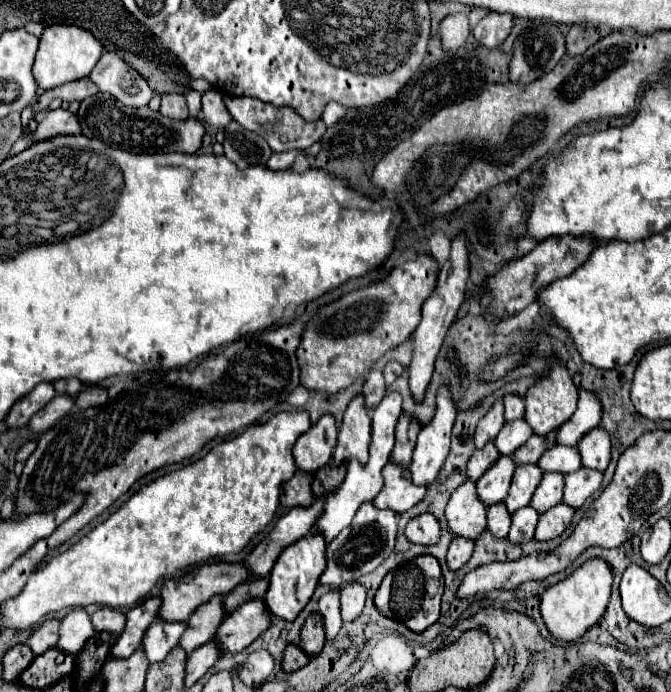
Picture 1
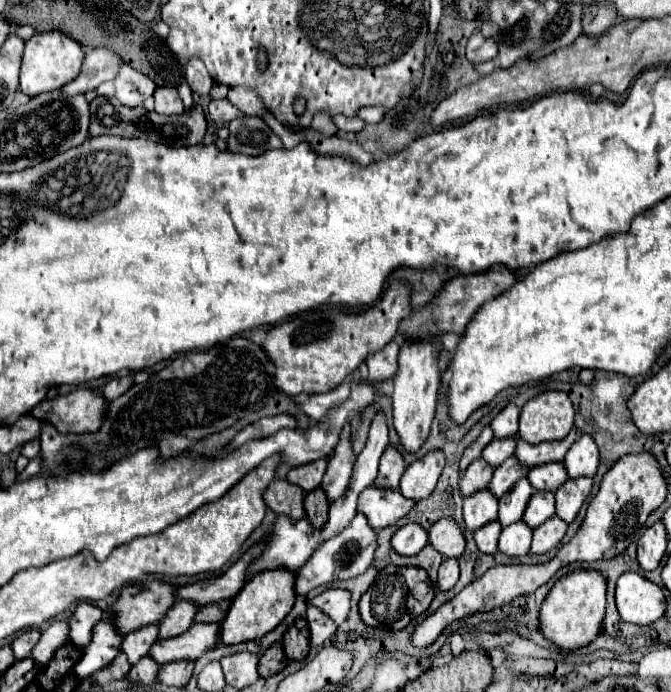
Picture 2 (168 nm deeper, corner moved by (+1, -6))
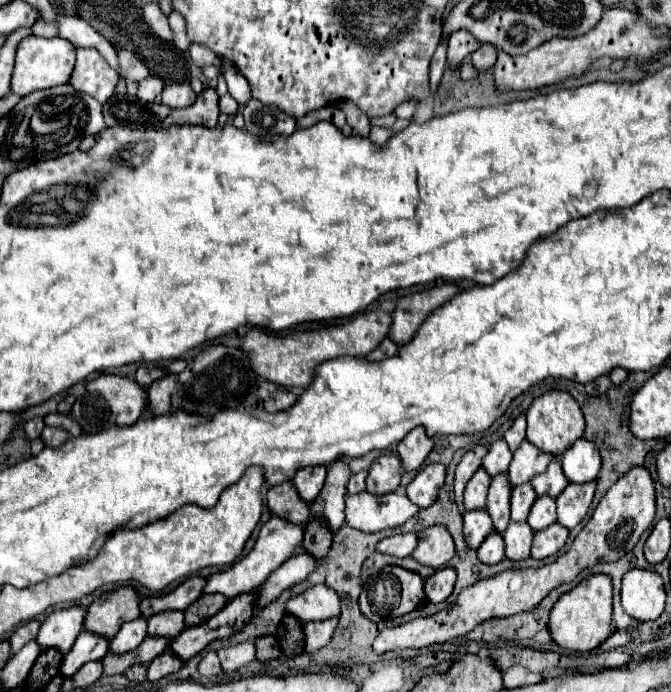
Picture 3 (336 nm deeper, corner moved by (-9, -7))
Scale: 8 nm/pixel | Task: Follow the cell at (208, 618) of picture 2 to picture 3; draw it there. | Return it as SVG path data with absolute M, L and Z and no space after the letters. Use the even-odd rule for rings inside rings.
M206 594L206 596L202 596L194 604L190 604L190 608L184 610L186 626L202 624L204 620L208 620L216 612L220 612L224 608L224 604L226 604L226 598L222 594Z

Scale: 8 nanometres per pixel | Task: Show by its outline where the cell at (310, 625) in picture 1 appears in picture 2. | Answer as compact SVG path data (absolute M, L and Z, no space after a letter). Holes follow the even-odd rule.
M296 619L296 623L284 633L284 653L292 661L304 661L310 653L310 627L306 619Z

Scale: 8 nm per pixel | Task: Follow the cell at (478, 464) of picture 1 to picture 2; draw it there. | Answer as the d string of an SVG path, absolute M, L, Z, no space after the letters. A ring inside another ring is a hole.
M482 457L474 459L470 463L470 467L464 471L464 475L460 477L460 491L462 491L462 495L468 497L474 491L480 491L480 489L488 487L488 483L492 479L492 471L494 471L494 467L490 463L486 463Z

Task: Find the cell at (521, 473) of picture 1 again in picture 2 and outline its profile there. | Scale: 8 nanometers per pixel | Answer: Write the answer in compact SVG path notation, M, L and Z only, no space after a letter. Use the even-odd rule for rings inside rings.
M520 479L508 493L504 493L500 497L500 513L498 513L498 521L502 527L512 525L516 521L522 519L524 511L526 511L526 503L530 499L530 495L534 493L534 487L528 483L528 479Z

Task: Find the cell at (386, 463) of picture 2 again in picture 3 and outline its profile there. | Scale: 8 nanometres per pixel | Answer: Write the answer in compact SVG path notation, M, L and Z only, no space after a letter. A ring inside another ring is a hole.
M382 454L378 456L370 470L368 470L368 478L366 478L366 492L374 494L374 496L382 496L388 492L394 492L400 486L400 478L402 478L402 464L400 458L396 454Z

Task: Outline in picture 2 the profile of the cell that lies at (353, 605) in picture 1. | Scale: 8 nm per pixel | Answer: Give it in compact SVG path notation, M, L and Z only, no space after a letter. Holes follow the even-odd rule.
M328 589L310 603L322 609L328 617L332 617L336 625L344 623L350 613L350 593L346 589Z

